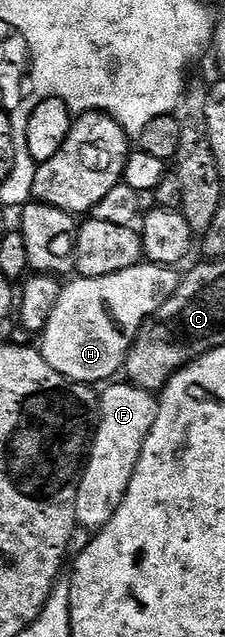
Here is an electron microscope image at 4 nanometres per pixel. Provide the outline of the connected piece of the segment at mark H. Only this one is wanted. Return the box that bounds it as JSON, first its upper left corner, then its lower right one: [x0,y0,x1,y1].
[41,261,181,385]

